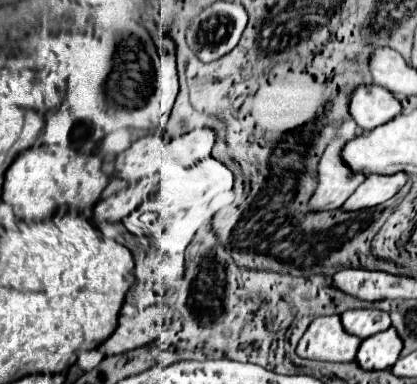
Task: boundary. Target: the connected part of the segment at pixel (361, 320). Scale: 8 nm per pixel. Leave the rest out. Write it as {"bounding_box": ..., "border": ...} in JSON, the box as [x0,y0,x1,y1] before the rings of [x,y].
{"bounding_box":[341,308,391,340],"border":[[[367,308],[347,310],[345,314],[341,314],[341,322],[343,322],[343,328],[349,334],[353,334],[353,336],[357,336],[361,340],[391,328],[391,318],[389,318],[387,312],[367,310]]]}

